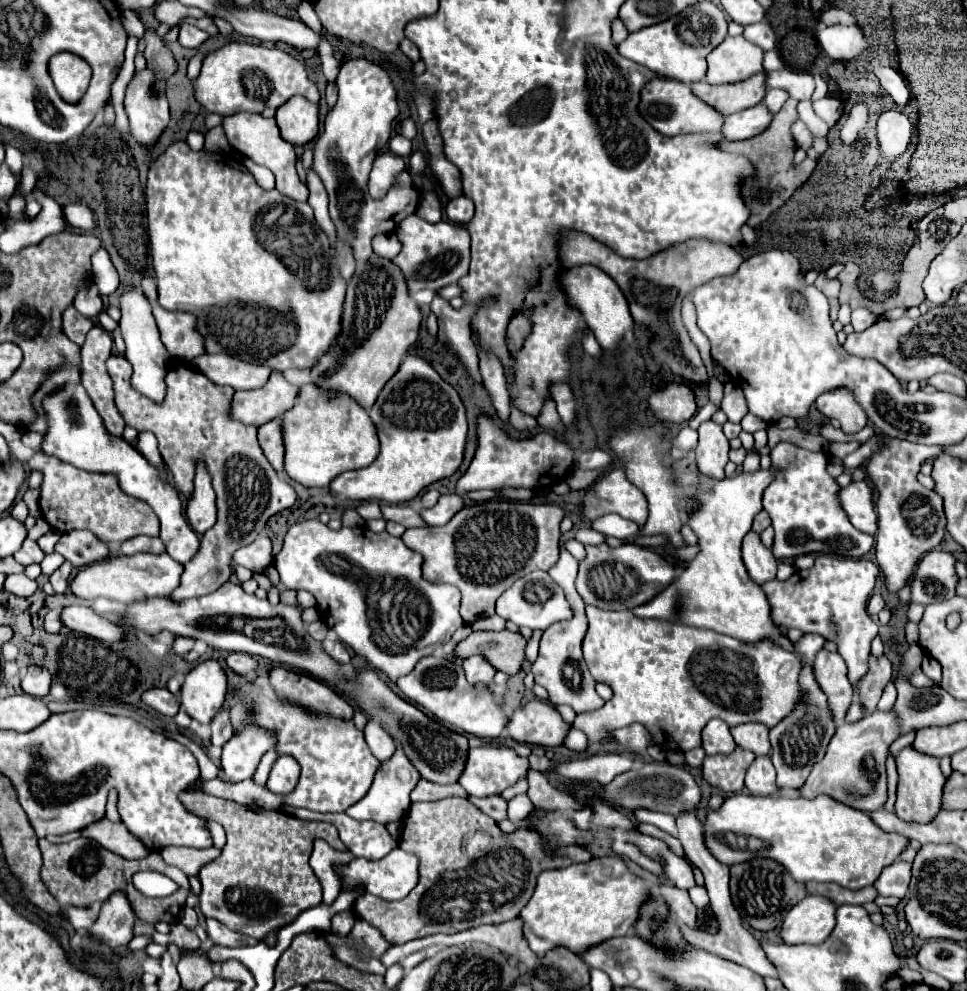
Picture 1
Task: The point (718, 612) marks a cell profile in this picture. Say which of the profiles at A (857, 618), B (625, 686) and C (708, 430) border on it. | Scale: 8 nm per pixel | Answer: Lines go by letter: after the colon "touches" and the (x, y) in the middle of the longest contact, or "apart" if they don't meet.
A: touches (769, 610)
B: touches (712, 630)
C: touches (712, 475)

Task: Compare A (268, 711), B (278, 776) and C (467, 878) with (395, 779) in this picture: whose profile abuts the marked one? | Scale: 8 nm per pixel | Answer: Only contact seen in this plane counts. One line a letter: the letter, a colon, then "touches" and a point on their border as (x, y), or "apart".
A: touches (367, 791)
B: apart
C: touches (407, 811)

